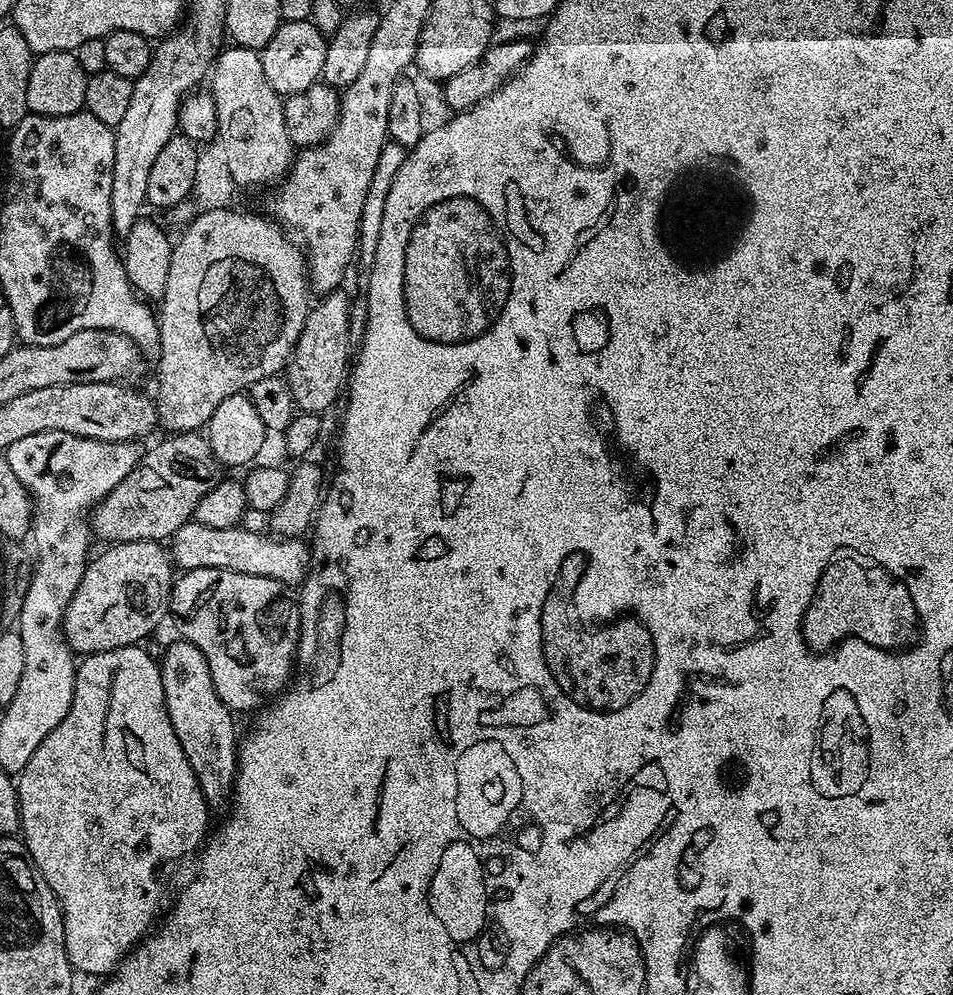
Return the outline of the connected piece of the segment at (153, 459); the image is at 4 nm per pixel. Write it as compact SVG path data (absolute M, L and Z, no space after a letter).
M199 431L177 432L145 451L139 462L90 512L93 537L109 545L135 540L167 541L196 515L198 502L221 479L222 468L207 435Z

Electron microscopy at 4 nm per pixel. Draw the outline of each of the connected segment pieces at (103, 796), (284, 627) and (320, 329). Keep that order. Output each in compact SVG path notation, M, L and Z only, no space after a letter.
M135 644L85 655L76 669L70 710L66 718L62 718L62 722L58 722L58 726L54 726L54 730L50 730L50 734L42 738L38 750L34 750L30 762L26 762L26 766L18 774L16 793L20 803L20 832L24 845L27 846L28 854L36 864L36 869L42 874L42 878L46 878L50 890L54 890L64 915L64 941L69 962L77 973L85 972L88 976L100 976L99 978L111 976L124 963L124 957L153 931L158 917L165 911L164 884L156 871L163 864L172 864L175 860L190 855L195 848L197 851L210 832L210 806L204 801L194 770L190 770L190 762L182 750L182 742L178 742L178 734L174 734L174 726L170 726L170 714L166 710L162 674L157 657L152 657L144 646Z
M190 568L181 576L184 577L172 585L170 612L180 619L179 635L202 650L220 701L240 714L259 709L279 697L293 679L296 643L300 641L300 605L294 602L293 593L288 593L289 585L274 578L213 568Z
M337 290L327 293L327 295L325 295L321 300L324 301L322 301L321 304L317 306L317 308L315 305L315 307L313 307L311 311L309 311L306 322L302 326L302 334L298 338L296 349L292 352L292 358L288 361L288 367L286 369L288 389L290 390L290 394L294 398L297 409L299 409L299 411L304 414L324 414L324 411L326 411L327 408L330 407L331 404L339 398L339 396L341 399L342 393L345 391L346 385L350 379L350 361L354 356L354 340L352 344L352 308L350 305L348 305L347 294L344 293L344 290Z

